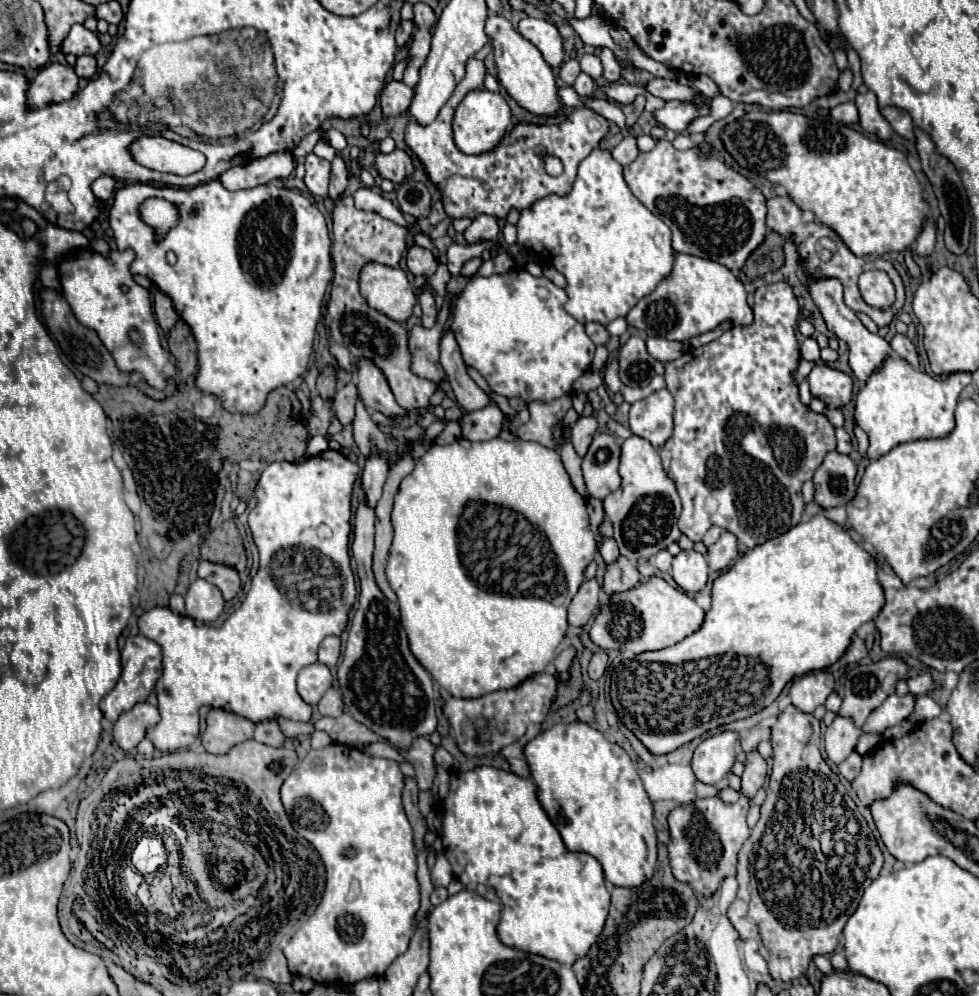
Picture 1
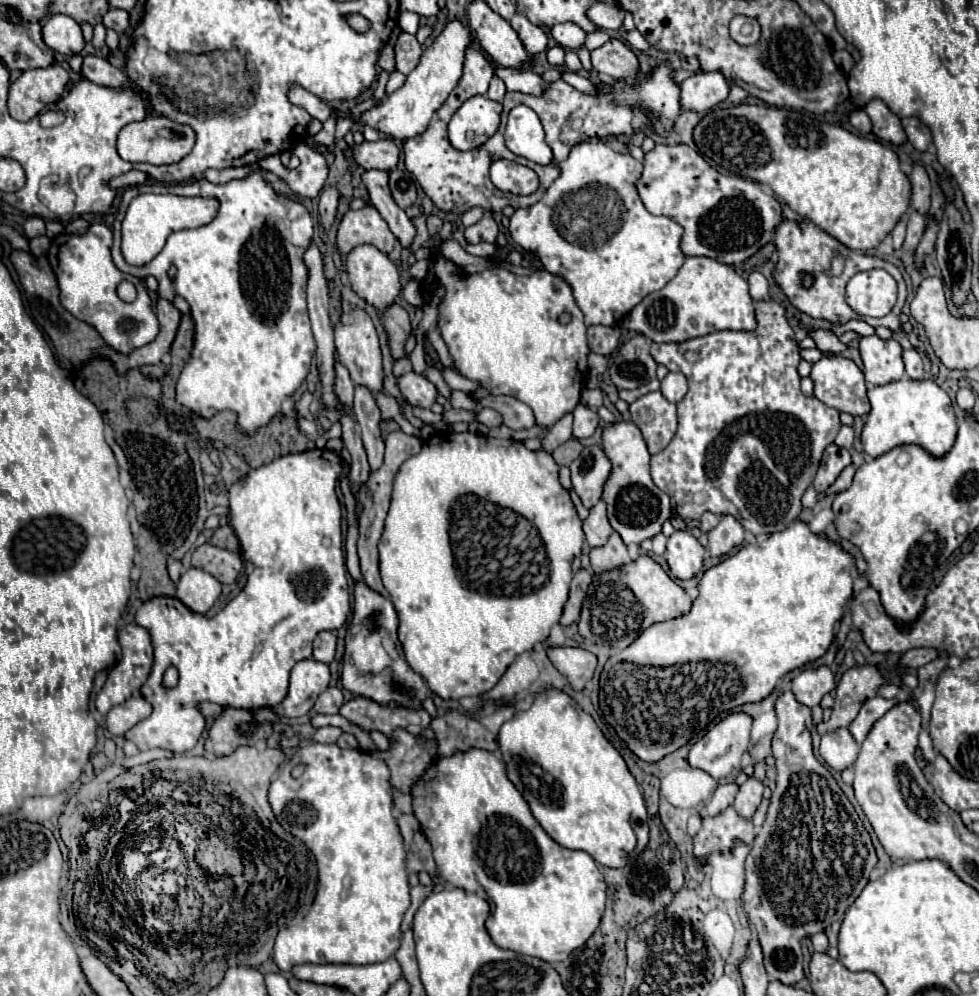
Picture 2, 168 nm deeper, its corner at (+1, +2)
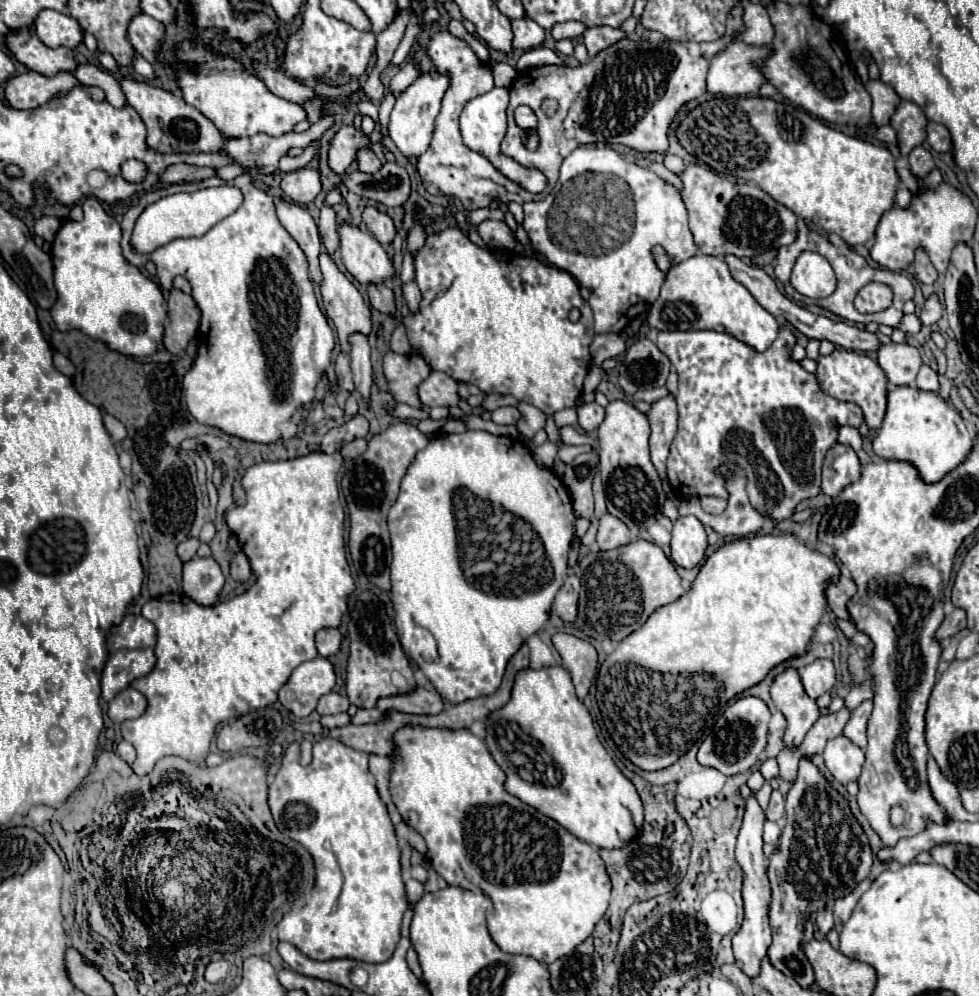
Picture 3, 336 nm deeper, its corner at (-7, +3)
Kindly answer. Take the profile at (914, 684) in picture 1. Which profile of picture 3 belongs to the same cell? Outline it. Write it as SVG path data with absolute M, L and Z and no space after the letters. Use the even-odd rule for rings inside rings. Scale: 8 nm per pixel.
M852 687L850 689L850 693L846 695L846 699L844 699L844 707L848 709L848 711L854 711L862 701L866 701L866 699L872 699L874 697L874 693L872 693L872 689L868 689L868 691L862 691L860 687Z

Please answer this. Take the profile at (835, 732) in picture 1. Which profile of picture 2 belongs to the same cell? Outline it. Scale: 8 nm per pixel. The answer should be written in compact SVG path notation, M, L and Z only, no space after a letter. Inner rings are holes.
M836 728L824 734L820 742L820 756L826 760L826 764L832 770L838 770L838 772L854 764L854 760L858 758L858 750L860 746L856 744L848 728Z

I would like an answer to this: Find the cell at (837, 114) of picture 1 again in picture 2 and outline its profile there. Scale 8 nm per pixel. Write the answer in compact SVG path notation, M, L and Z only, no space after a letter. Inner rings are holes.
M852 110L848 118L850 118L850 124L852 124L858 132L870 134L872 126L870 126L870 118L868 118L868 114L866 114L864 110Z

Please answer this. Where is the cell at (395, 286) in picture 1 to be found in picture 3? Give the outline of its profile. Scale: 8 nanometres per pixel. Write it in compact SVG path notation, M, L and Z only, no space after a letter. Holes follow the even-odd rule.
M338 223L338 235L342 263L346 271L362 285L384 281L394 275L394 267L374 235L350 223Z

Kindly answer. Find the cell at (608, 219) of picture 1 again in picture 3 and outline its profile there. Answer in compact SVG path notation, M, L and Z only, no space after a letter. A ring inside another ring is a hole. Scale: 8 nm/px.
M582 145L572 151L562 167L560 179L552 193L542 201L524 203L524 229L532 247L542 253L550 265L568 271L580 285L590 289L596 333L620 333L632 319L648 311L662 287L662 273L650 257L654 245L662 245L674 263L698 253L692 233L688 229L688 211L676 187L660 179L650 169L624 161L614 149Z

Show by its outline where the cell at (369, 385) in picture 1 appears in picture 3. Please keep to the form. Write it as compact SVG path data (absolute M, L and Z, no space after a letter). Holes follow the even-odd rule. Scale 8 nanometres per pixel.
M322 249L320 257L320 271L322 271L322 281L320 281L320 291L322 291L322 303L326 307L326 315L334 321L338 337L340 337L340 345L342 351L348 353L348 335L350 333L364 333L370 335L372 331L372 321L370 321L370 309L366 307L362 295L358 293L358 289L346 279L346 275L336 267L336 263L332 261L332 257L326 255L326 251Z

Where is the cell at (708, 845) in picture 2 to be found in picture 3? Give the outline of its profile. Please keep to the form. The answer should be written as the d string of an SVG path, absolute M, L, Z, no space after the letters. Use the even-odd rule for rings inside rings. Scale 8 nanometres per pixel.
M766 821L766 825L764 825L764 843L776 845L780 841L780 835L782 835L782 827L778 823Z

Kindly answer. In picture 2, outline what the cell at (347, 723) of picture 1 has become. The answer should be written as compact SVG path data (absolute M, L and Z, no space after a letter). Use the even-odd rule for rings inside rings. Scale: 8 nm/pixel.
M352 698L340 708L340 716L350 720L352 724L360 726L362 730L378 730L388 740L392 738L394 730L406 730L416 738L422 738L422 732L430 728L430 716L426 710L418 714L410 710L398 710L394 706L378 706L376 702L366 702L366 698Z

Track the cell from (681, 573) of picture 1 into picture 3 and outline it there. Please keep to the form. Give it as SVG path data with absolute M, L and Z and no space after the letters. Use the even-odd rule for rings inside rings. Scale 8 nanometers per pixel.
M684 515L674 521L672 529L672 559L676 565L692 569L704 559L708 547L704 525L694 515Z

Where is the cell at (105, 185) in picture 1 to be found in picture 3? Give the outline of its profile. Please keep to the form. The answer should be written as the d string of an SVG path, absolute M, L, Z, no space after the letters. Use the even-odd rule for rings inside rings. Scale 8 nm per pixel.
M170 165L162 173L162 185L172 185L172 183L182 183L182 181L202 181L206 177L214 177L214 169L210 167L194 167L194 165Z

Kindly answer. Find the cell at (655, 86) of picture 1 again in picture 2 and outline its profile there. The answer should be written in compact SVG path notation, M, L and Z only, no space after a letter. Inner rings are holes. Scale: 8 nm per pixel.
M608 40L602 48L592 50L592 66L600 74L608 74L614 80L640 78L640 64L636 54L622 40Z

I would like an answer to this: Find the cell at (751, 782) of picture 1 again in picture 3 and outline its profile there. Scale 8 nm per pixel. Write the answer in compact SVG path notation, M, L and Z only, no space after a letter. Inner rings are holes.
M752 795L746 801L746 813L744 821L738 833L736 843L736 863L740 865L744 877L742 877L742 899L744 899L744 919L740 929L732 937L732 947L736 955L736 963L742 967L742 971L748 977L758 975L760 961L766 957L766 951L770 947L770 925L768 925L768 905L770 905L770 881L766 875L766 857L762 851L762 825L764 825L764 811L760 809L756 797Z

